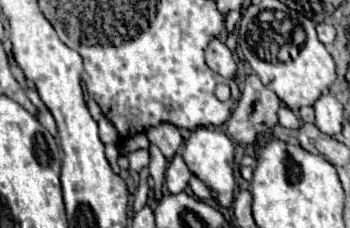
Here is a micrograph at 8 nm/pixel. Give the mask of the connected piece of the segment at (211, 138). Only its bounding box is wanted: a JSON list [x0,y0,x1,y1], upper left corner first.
[183,127,235,209]

